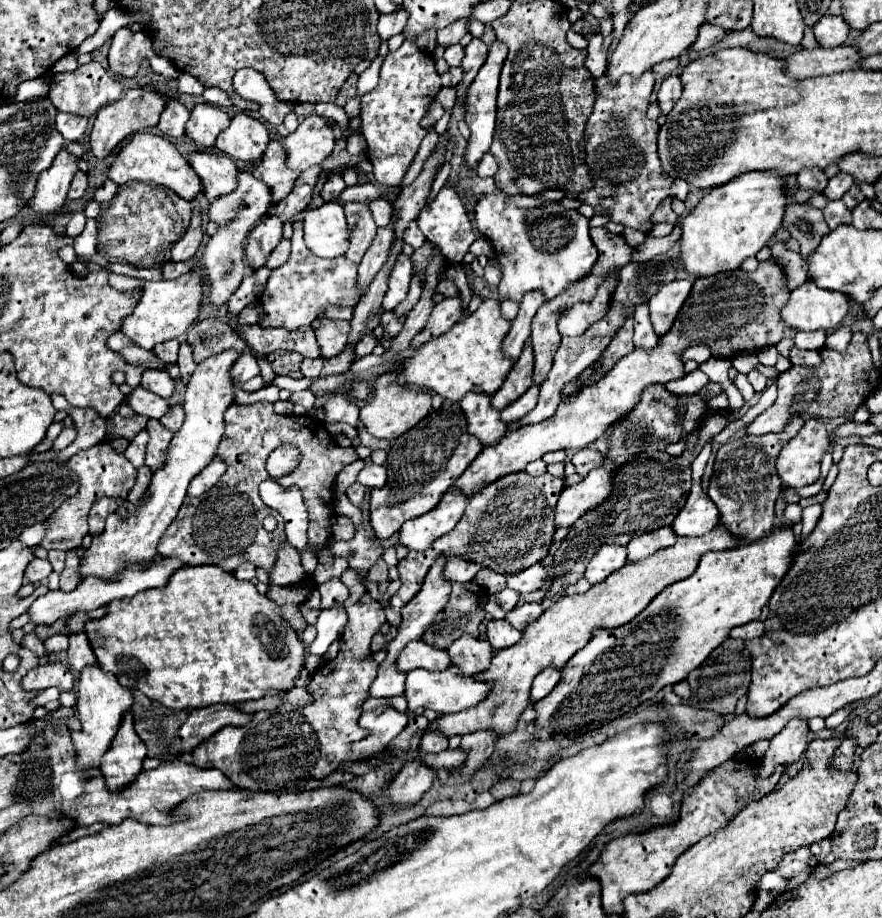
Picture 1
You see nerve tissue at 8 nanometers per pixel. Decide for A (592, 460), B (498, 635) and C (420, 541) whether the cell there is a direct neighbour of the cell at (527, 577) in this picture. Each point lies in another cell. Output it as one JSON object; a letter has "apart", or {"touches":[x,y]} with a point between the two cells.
{"A":"apart","B":"apart","C":"apart"}

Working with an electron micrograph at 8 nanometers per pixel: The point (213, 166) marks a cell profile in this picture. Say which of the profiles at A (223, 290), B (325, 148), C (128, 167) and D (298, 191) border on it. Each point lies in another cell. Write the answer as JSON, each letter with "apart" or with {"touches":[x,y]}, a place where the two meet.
{"A":{"touches":[229,192]},"B":"apart","C":{"touches":[195,173]},"D":"apart"}

